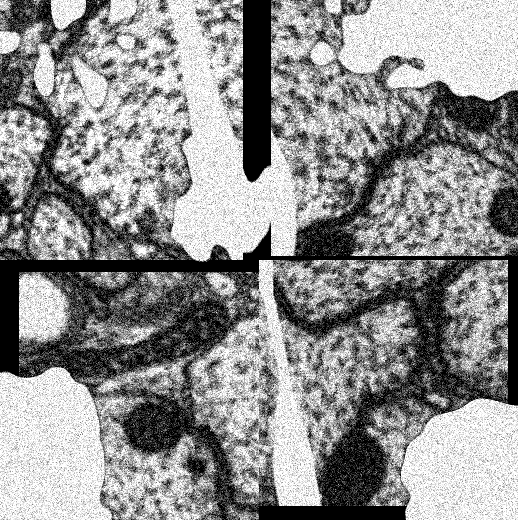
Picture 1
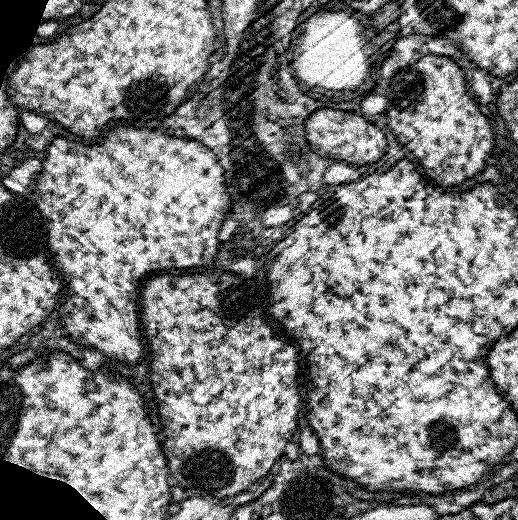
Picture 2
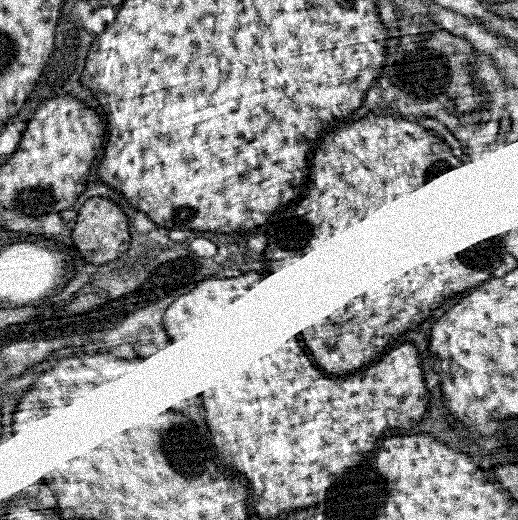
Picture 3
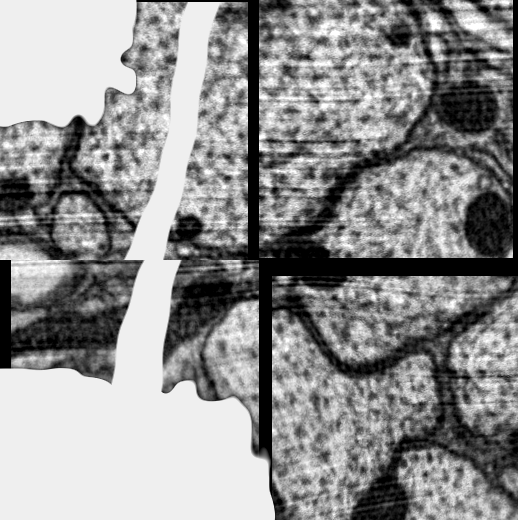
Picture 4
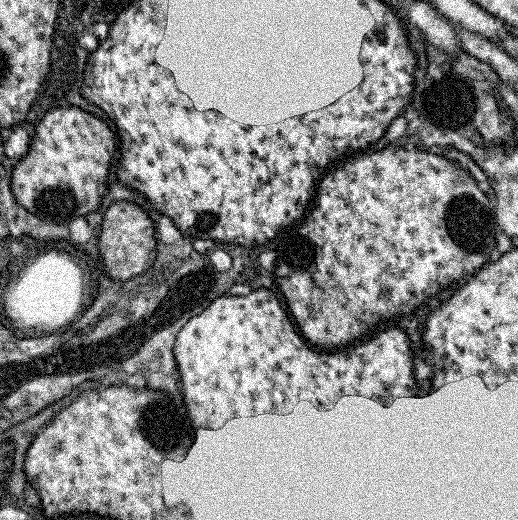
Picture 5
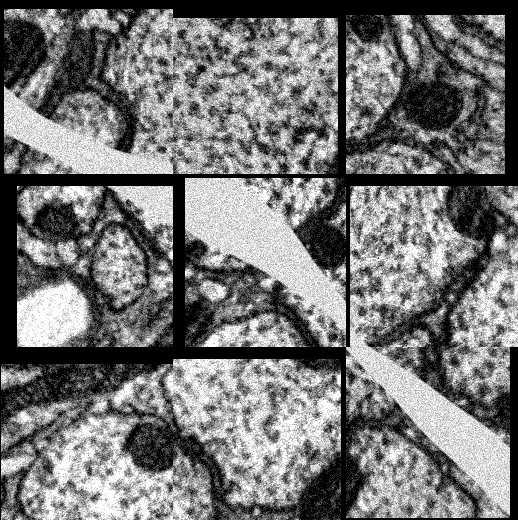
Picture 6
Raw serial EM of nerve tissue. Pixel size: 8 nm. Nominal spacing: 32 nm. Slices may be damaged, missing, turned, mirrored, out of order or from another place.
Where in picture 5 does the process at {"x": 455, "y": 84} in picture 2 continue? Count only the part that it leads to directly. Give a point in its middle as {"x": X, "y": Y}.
{"x": 63, "y": 177}

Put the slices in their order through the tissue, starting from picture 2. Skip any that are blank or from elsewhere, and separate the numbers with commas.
2, 5, 3, 4, 6, 1

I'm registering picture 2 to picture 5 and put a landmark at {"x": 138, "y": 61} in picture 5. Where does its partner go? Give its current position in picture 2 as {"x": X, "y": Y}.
{"x": 483, "y": 250}

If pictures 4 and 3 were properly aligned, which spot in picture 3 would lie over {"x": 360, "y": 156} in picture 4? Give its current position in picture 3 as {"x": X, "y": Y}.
{"x": 321, "y": 119}

